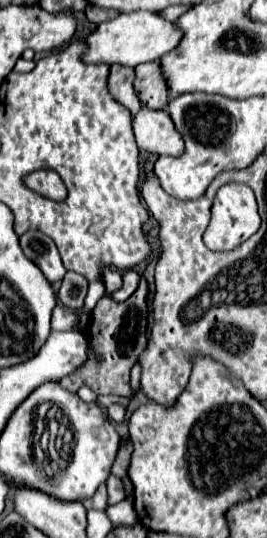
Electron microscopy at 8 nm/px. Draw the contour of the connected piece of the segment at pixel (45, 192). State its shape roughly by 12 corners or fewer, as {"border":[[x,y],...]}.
{"border":[[33,172],[27,186],[51,200],[63,200],[67,188],[55,172]]}

